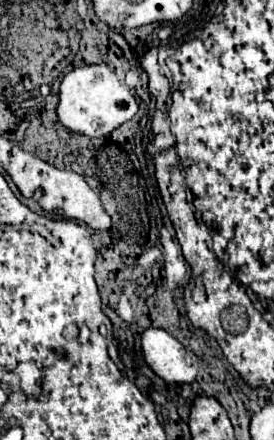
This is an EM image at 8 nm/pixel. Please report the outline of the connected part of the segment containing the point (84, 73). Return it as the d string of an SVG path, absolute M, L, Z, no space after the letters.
M83 65L65 75L59 93L57 117L73 133L87 137L105 137L137 115L137 101L107 65Z

